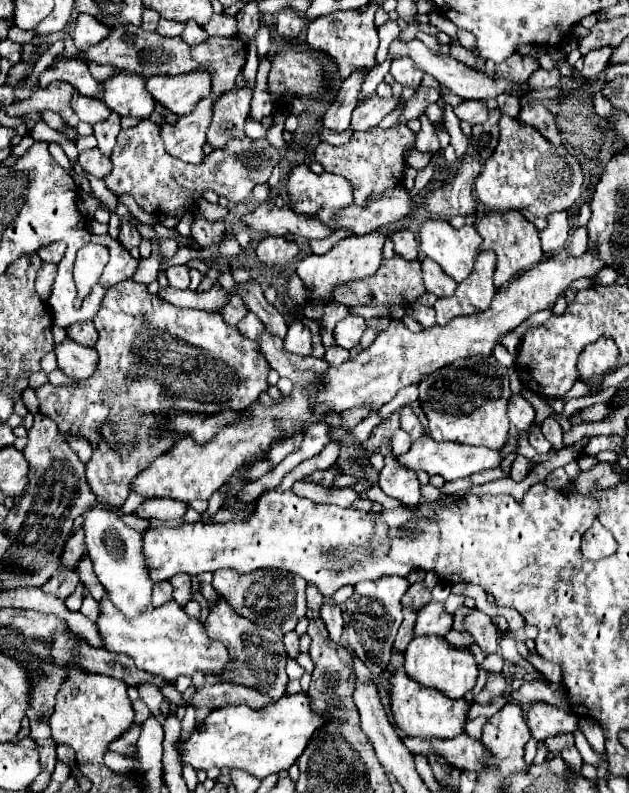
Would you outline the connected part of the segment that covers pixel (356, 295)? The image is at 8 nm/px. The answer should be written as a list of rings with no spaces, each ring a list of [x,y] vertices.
[[[394,255],[392,259],[382,261],[380,269],[360,281],[350,281],[344,285],[344,289],[336,289],[336,303],[342,303],[346,307],[356,307],[356,305],[366,305],[366,307],[376,307],[376,305],[402,305],[402,303],[414,303],[420,295],[424,295],[424,283],[422,283],[422,269],[420,261],[406,261],[400,255]]]

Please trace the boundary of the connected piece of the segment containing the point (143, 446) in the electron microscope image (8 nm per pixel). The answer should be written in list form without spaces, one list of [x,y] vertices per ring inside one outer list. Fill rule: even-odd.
[[[128,279],[108,289],[92,323],[98,331],[98,339],[94,343],[94,349],[98,349],[96,373],[92,373],[90,379],[76,383],[72,391],[62,385],[54,387],[46,383],[36,389],[36,397],[40,401],[40,411],[56,421],[64,435],[68,431],[90,441],[94,451],[92,459],[86,463],[86,481],[100,503],[122,507],[128,499],[132,477],[144,471],[156,457],[160,457],[160,453],[168,451],[182,439],[182,433],[170,435],[170,431],[162,431],[164,417],[170,411],[200,415],[218,413],[224,407],[224,395],[234,401],[234,409],[244,409],[248,403],[256,401],[260,393],[268,391],[266,377],[270,369],[258,349],[258,343],[244,337],[236,327],[224,323],[220,313],[172,307],[160,295],[152,295],[146,285]],[[106,423],[114,423],[118,447],[112,447],[102,435],[102,427]]]

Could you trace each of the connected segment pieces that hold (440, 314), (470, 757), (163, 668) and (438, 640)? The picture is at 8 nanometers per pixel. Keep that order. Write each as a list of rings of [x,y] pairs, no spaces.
[[[492,251],[478,253],[470,277],[466,277],[464,283],[458,283],[456,293],[450,299],[438,299],[434,303],[436,323],[446,325],[452,317],[486,311],[496,293],[496,287],[492,283],[494,269],[496,269],[494,253]]]
[[[462,733],[460,737],[456,739],[450,739],[450,741],[420,741],[420,739],[406,739],[404,745],[412,751],[412,753],[422,753],[422,755],[428,755],[428,753],[438,753],[442,759],[446,759],[450,765],[458,767],[458,769],[470,769],[470,771],[480,771],[482,765],[480,765],[480,759],[484,755],[484,747],[468,737],[466,733]]]
[[[104,595],[100,599],[100,613],[98,613],[98,621],[96,621],[98,633],[102,637],[102,645],[104,649],[108,649],[110,653],[124,653],[128,657],[134,659],[134,665],[146,673],[164,677],[168,681],[174,681],[180,675],[194,675],[194,671],[202,671],[204,675],[218,675],[230,661],[226,647],[220,641],[212,641],[204,627],[200,625],[198,619],[188,617],[180,605],[176,605],[174,601],[170,601],[168,605],[162,607],[150,607],[144,613],[136,615],[136,617],[124,617],[124,613],[120,613],[108,595]]]
[[[414,637],[406,651],[404,651],[404,669],[410,679],[414,679],[420,685],[440,689],[452,699],[464,697],[468,691],[474,689],[476,677],[478,677],[478,667],[474,661],[474,655],[470,649],[458,649],[452,647],[444,637]]]

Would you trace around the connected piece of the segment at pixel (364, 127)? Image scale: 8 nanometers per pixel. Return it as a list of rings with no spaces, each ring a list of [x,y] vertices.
[[[372,95],[366,101],[358,103],[358,107],[352,113],[352,131],[368,131],[372,127],[376,127],[388,113],[392,113],[396,107],[400,105],[400,99],[390,95],[386,99]]]

